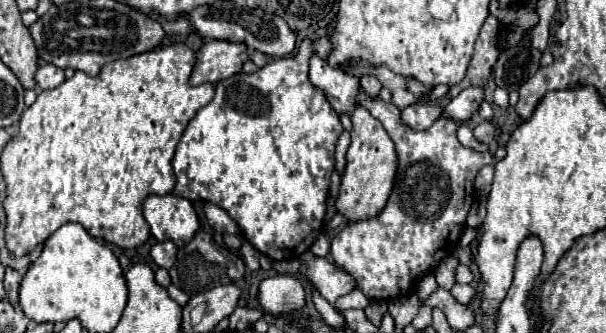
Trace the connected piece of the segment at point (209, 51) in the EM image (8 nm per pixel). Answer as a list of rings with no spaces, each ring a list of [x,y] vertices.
[[[207,40],[203,48],[197,52],[197,64],[193,68],[191,86],[199,86],[205,82],[219,82],[239,74],[243,64],[249,60],[249,50],[245,44],[225,42],[225,40]]]

